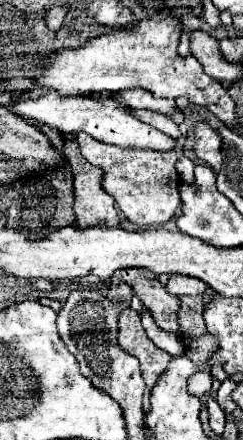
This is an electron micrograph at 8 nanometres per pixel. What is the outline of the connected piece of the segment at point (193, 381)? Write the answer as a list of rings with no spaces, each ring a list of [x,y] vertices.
[[[199,371],[193,374],[188,379],[188,391],[192,395],[197,395],[200,397],[206,392],[210,392],[212,387],[212,376],[206,371]]]

